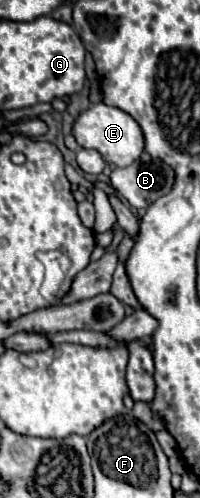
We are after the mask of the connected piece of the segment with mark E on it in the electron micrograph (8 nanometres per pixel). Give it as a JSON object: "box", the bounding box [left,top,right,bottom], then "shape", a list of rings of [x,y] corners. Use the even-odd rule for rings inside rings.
{"box":[72,102,144,166],"shape":[[[104,102],[92,104],[86,110],[82,110],[76,116],[74,124],[72,124],[72,134],[74,134],[76,142],[78,142],[78,146],[98,150],[102,154],[102,158],[108,164],[114,164],[114,166],[128,166],[128,164],[132,164],[144,150],[142,130],[136,124],[136,120],[130,114],[122,112],[120,108],[108,106]]]}

